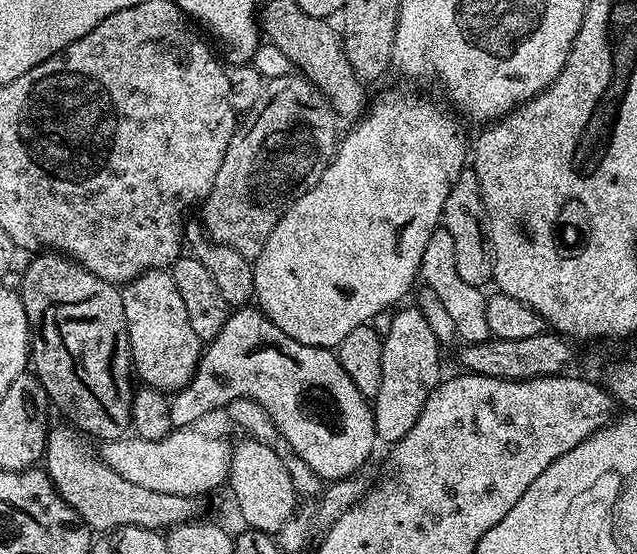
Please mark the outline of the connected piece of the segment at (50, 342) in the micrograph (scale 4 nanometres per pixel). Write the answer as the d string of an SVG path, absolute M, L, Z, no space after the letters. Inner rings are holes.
M39 253L23 271L23 284L17 287L23 298L31 326L30 366L45 389L48 400L64 415L70 426L84 436L96 435L99 441L122 439L131 425L133 364L127 340L123 293L116 284L105 281L74 259L58 253Z

